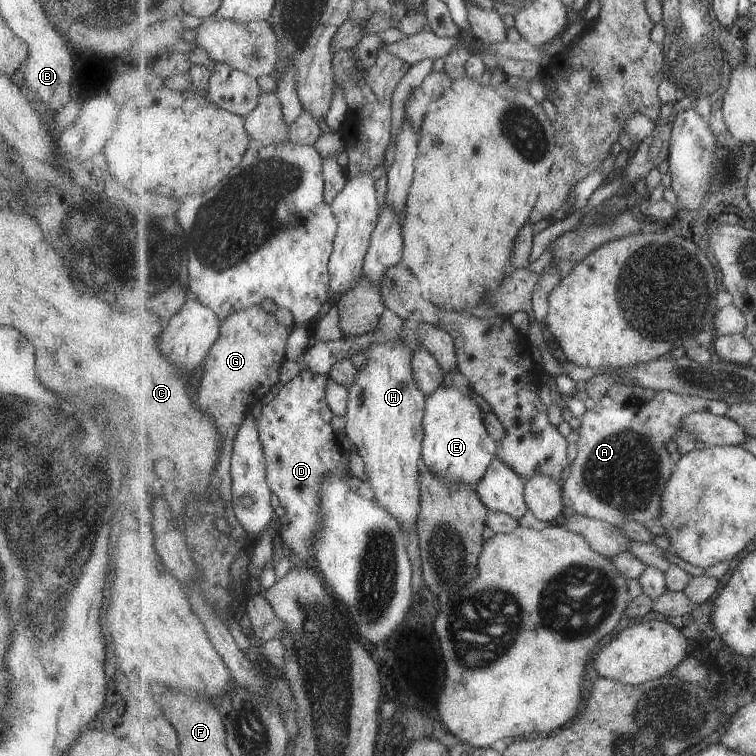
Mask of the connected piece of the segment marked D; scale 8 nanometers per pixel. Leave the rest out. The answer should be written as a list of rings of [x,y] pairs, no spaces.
[[[303,368],[291,382],[283,384],[283,388],[269,404],[263,406],[261,417],[258,420],[260,439],[264,444],[264,453],[268,462],[266,477],[272,492],[279,498],[280,504],[285,510],[279,536],[282,544],[288,547],[289,556],[301,566],[318,564],[317,558],[315,558],[318,550],[316,541],[318,533],[322,530],[322,487],[326,480],[325,475],[332,473],[343,477],[348,474],[349,456],[331,426],[333,412],[325,400],[328,378],[328,375],[318,375],[312,370]]]

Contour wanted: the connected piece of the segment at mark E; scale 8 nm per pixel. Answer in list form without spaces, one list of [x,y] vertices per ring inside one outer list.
[[[470,384],[464,388],[455,388],[452,385],[450,388],[439,387],[431,396],[426,397],[423,465],[436,473],[447,485],[467,483],[477,486],[492,466],[493,459],[498,456],[499,444],[488,431],[481,408],[467,394],[469,389],[474,392]]]

